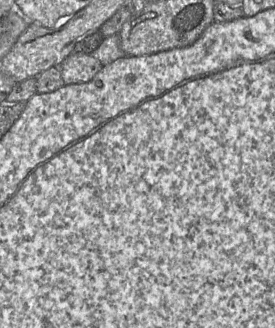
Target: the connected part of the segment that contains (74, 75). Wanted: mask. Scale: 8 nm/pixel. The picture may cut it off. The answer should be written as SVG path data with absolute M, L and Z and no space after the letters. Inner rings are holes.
M73 52L59 66L65 85L91 81L103 64L90 54Z

